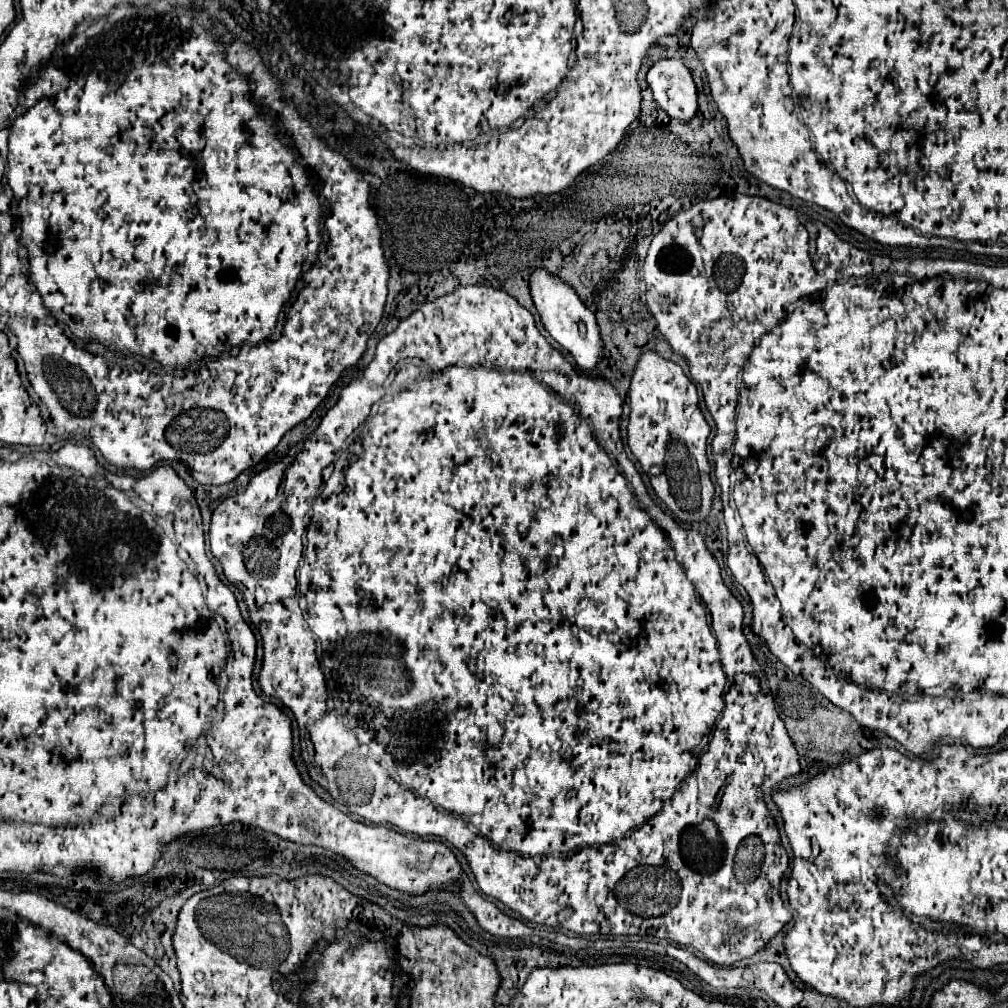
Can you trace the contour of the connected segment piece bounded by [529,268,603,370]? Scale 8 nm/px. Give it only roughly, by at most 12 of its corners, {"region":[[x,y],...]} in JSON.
{"region":[[545,268],[529,290],[541,324],[581,370],[603,352],[593,312]]}

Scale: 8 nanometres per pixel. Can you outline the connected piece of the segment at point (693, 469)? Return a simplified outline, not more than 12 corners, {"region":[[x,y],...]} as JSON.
{"region":[[647,350],[627,446],[677,520],[705,520],[711,432],[681,366]]}

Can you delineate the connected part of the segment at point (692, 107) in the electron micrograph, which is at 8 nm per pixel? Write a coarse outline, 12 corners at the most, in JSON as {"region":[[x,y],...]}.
{"region":[[677,58],[651,64],[655,102],[677,120],[697,112],[697,88]]}

